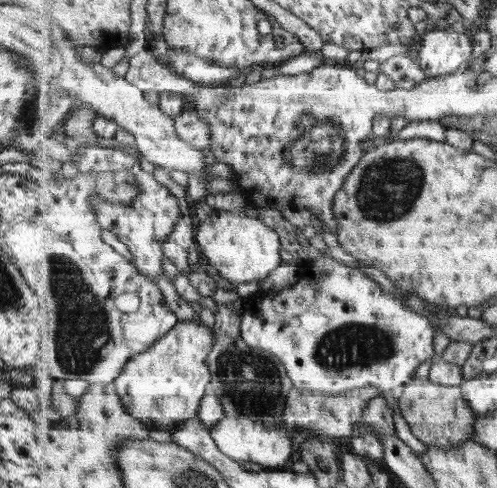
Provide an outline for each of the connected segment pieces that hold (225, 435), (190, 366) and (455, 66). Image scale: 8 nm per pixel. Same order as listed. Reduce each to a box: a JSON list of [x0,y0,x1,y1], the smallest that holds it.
[[212,417,293,470],[115,320,215,432],[418,28,473,78]]

